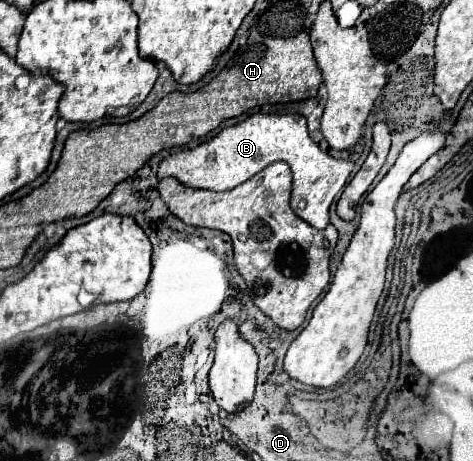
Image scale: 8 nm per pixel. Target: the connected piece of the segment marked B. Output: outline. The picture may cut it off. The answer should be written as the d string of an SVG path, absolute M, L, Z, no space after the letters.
M253 114L235 126L223 128L211 140L201 142L195 148L167 156L161 162L157 176L175 176L179 182L193 188L231 190L277 160L287 162L293 172L293 212L311 226L323 230L329 224L329 206L345 186L353 170L353 162L339 160L323 152L305 134L305 118L299 114Z

